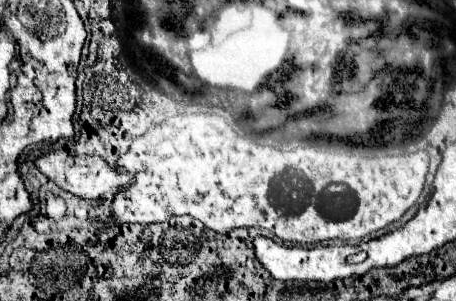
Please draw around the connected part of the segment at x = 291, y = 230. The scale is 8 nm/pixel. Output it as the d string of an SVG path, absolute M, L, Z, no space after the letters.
M183 114L165 120L145 136L137 138L117 164L133 174L129 190L119 192L113 200L113 218L117 222L153 224L165 222L171 216L193 216L215 232L257 226L273 232L283 242L307 246L327 240L353 244L363 236L397 222L423 192L429 154L419 150L399 156L355 156L321 152L313 146L277 150L235 132L229 122L217 114Z

